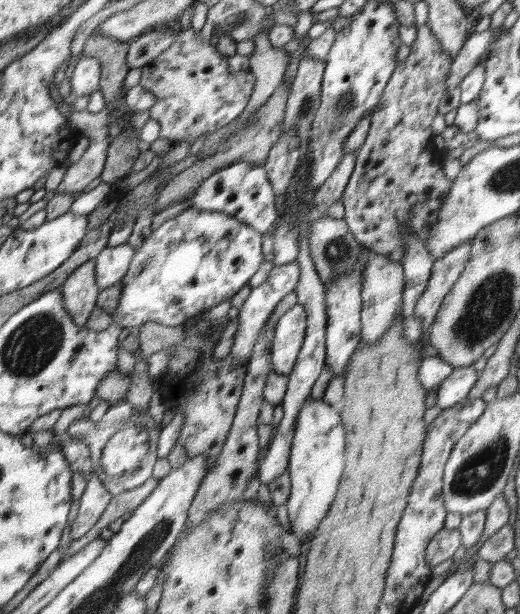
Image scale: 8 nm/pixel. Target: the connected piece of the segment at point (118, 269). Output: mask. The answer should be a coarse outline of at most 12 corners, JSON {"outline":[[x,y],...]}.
{"outline":[[106,247],[96,258],[97,281],[106,290],[123,281],[137,250]]}

